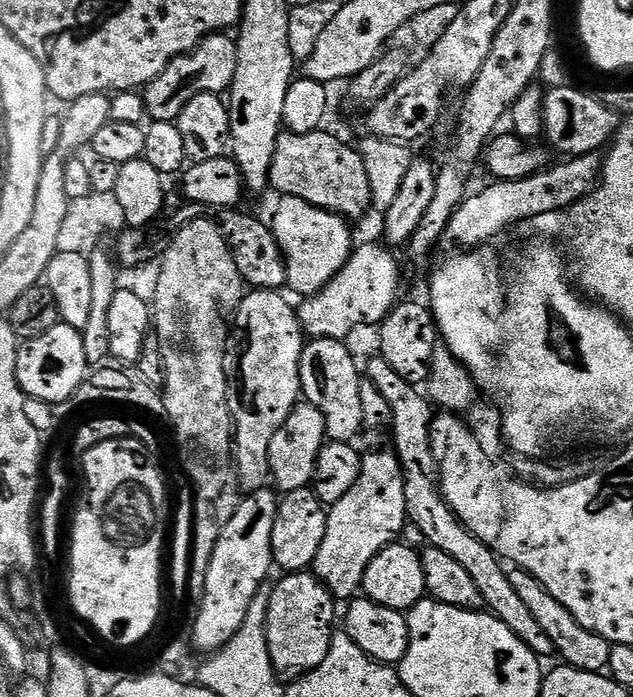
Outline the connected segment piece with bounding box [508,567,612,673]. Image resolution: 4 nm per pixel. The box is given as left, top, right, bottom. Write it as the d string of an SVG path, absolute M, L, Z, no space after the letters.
M513 567L509 571L508 577L510 578L510 586L514 586L518 598L522 598L522 603L530 609L530 614L534 614L534 619L541 624L542 630L552 642L553 649L558 653L558 656L560 652L561 658L564 659L561 661L567 667L598 673L603 673L607 669L612 645L606 638L586 630L586 626L582 626L578 622L578 618L574 618L574 614L570 614L570 610L566 610L566 606L562 606L562 602L558 602L558 598L550 595L523 568Z

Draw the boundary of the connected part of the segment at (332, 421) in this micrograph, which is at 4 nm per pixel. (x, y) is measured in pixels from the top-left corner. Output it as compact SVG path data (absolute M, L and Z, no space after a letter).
M312 338L304 345L300 359L300 391L307 403L313 404L324 416L329 441L355 441L359 432L365 431L362 406L362 368L356 365L347 343L338 340Z

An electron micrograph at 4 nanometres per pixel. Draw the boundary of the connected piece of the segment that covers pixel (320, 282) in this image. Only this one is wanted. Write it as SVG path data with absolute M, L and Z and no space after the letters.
M280 196L278 202L280 205L270 217L270 223L272 232L284 245L284 255L288 257L287 287L301 292L301 297L313 296L340 273L342 266L346 266L352 256L354 243L352 244L352 232L348 229L349 221L302 198Z

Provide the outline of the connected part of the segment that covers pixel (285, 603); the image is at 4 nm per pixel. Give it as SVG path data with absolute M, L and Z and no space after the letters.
M311 571L290 572L279 578L280 581L275 581L268 607L268 646L272 650L272 663L277 673L284 678L299 678L326 662L337 627L338 600Z

